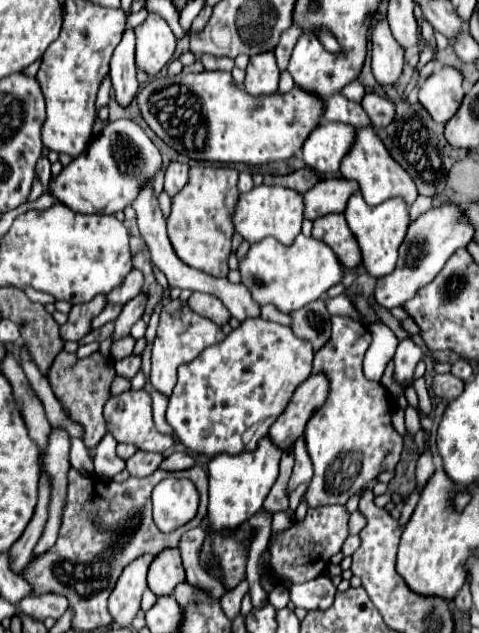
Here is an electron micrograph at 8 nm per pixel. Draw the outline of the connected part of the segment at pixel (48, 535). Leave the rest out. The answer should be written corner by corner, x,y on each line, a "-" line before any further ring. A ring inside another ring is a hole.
51,428
49,442
45,448
45,472
51,480
51,498
49,498
49,518
43,528
39,542
33,548
33,558
45,554
57,540
61,528
61,516
67,504
67,472
71,470
69,462
71,436
63,428

